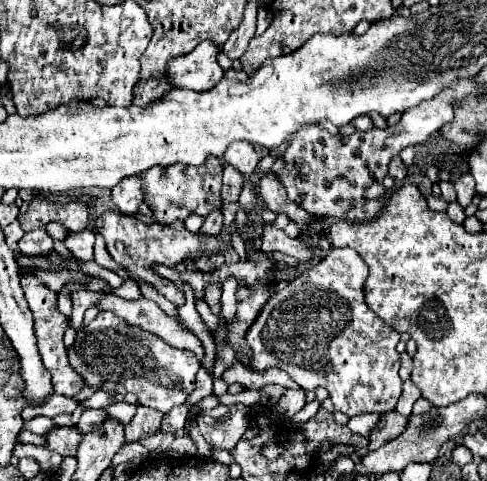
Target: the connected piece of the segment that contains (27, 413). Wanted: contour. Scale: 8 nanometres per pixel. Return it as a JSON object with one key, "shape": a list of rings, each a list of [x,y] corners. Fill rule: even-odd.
{"shape":[[[54,393],[44,405],[25,407],[21,412],[21,417],[24,421],[40,415],[54,419],[61,414],[72,414],[77,406],[78,403],[74,399]]]}

